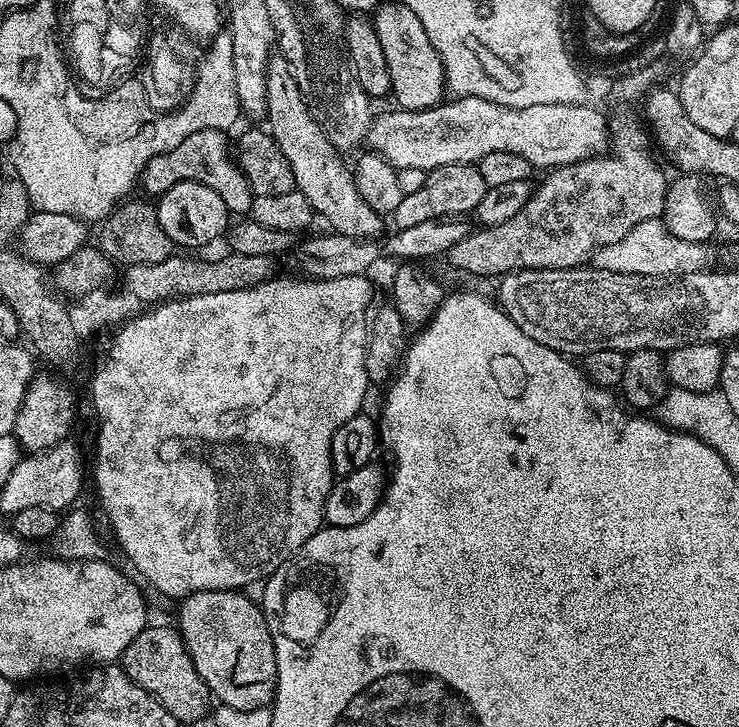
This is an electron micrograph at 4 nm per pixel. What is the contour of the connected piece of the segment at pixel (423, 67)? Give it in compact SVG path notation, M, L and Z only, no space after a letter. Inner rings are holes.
M398 2L381 3L371 17L372 29L378 34L378 42L382 42L382 51L386 53L386 66L390 70L391 99L396 99L405 112L421 112L427 108L435 108L446 96L444 67L438 50L426 38L426 30L422 30L422 22L418 22L418 14Z

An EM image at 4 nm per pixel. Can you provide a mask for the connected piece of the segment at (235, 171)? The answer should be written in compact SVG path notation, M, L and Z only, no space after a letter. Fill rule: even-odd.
M198 130L198 134L190 134L190 138L178 142L174 150L166 150L166 154L158 154L158 158L150 158L139 183L142 188L144 184L149 197L159 198L179 180L202 182L202 186L210 186L210 190L214 190L214 194L218 194L218 198L226 202L228 211L233 217L247 217L252 211L253 193L230 151L230 140L228 142L224 136L227 135L221 130Z

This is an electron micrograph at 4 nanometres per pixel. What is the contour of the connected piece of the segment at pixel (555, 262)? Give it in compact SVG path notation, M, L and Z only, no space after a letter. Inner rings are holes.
M616 112L610 116L610 153L593 156L590 160L579 160L573 164L566 164L561 168L551 169L547 173L548 176L539 185L533 187L532 196L529 201L522 206L522 210L512 218L508 218L501 225L490 225L481 227L478 231L469 231L466 238L462 238L462 242L454 242L454 246L448 249L446 259L453 264L460 272L465 272L468 276L493 276L499 278L507 272L515 272L517 268L578 268L589 263L590 257L598 251L602 246L610 246L614 242L618 242L622 238L626 238L626 234L630 234L630 230L634 230L634 226L638 226L647 220L654 220L664 215L664 203L666 202L666 190L670 183L669 177L664 177L662 169L656 165L656 160L652 157L653 145L650 143L650 132L646 127L645 121L639 115L637 117L632 112Z

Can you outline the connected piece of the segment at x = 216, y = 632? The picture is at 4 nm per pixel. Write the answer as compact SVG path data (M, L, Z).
M202 590L183 597L180 604L178 631L186 650L194 662L194 670L206 682L209 693L220 699L219 703L234 710L258 710L271 705L276 697L276 651L264 609L240 590Z

